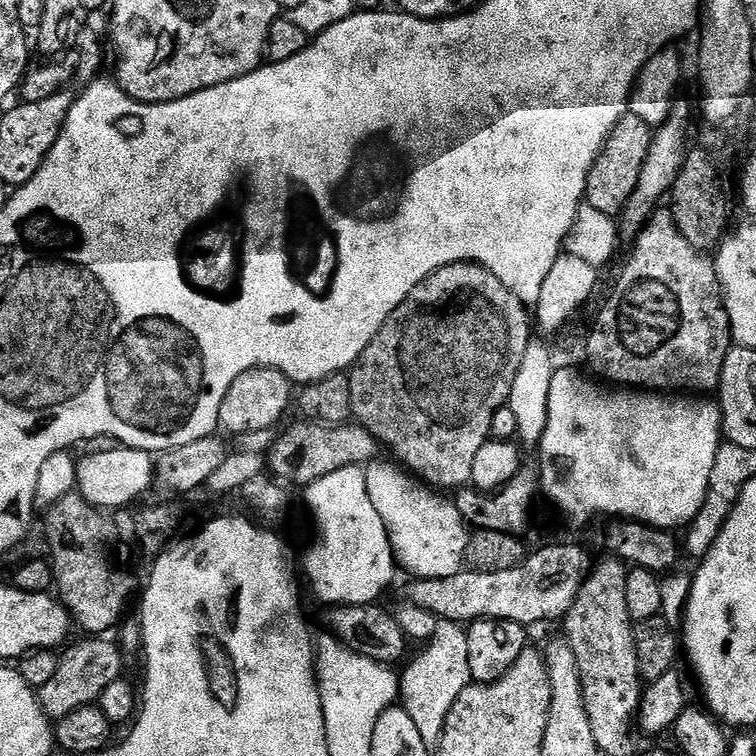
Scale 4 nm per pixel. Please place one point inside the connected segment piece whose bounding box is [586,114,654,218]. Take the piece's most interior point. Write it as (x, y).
(614, 178)

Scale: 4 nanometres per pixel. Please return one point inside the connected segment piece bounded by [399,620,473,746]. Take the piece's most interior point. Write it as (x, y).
(429, 687)

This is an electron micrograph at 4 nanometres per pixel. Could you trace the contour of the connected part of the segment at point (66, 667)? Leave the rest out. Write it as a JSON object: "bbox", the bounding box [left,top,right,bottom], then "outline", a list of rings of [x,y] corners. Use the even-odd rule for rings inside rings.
{"bbox":[38,638,126,722],"outline":[[[108,638],[80,639],[84,640],[78,641],[77,644],[69,643],[63,649],[64,656],[62,652],[54,678],[38,690],[42,710],[53,722],[66,718],[66,714],[70,714],[82,706],[96,704],[102,690],[106,690],[106,686],[110,686],[110,682],[121,679],[125,675],[124,659],[126,656],[119,643],[112,641],[111,644]]]}

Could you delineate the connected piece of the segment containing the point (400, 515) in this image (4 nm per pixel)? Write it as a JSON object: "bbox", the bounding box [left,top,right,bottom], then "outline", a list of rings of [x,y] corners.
{"bbox":[363,458,470,580],"outline":[[[377,458],[363,469],[364,481],[368,498],[384,524],[388,541],[392,543],[392,555],[397,565],[403,571],[405,568],[409,577],[421,580],[450,578],[450,574],[458,574],[464,568],[464,550],[468,544],[470,528],[458,514],[455,503],[451,499],[443,500],[440,497],[443,495],[437,494],[429,485],[409,474],[403,467],[392,462],[383,464],[382,461],[383,459]]]}

